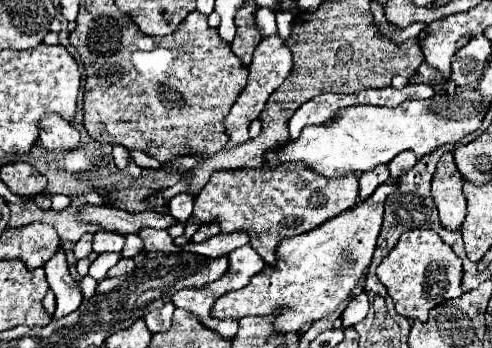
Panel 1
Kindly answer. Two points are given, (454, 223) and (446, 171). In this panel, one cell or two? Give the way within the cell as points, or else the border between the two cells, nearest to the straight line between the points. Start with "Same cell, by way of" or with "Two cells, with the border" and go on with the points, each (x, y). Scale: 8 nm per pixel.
Same cell, by way of (452, 196)

